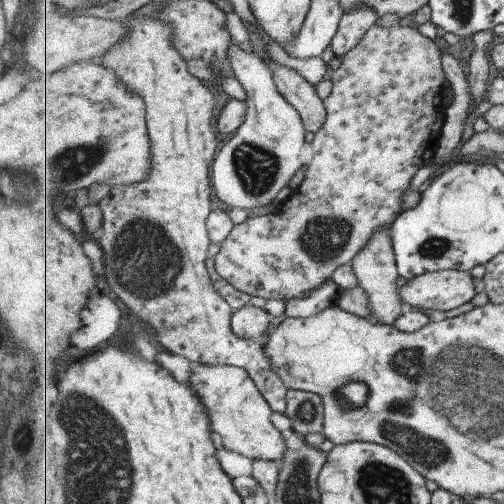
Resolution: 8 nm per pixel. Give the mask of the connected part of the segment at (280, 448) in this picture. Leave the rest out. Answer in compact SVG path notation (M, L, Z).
M203 365L193 370L189 384L197 392L199 400L207 404L211 430L223 436L223 444L250 459L282 460L288 449L281 431L271 422L274 410L255 384L251 375L241 367L229 365Z

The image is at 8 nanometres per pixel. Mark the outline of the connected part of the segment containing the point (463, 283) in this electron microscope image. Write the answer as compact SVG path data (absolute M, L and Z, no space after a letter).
M447 269L425 273L401 284L398 293L406 309L450 311L475 298L475 280L468 272Z

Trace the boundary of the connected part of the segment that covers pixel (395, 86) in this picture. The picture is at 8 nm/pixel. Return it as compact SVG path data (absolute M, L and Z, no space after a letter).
M374 24L362 38L362 41L351 52L343 57L344 63L337 71L331 75L333 82L332 91L324 99L324 105L328 112L325 126L314 135L311 143L314 155L311 162L307 165L303 184L290 198L284 198L279 210L274 213L253 216L248 221L235 225L231 234L224 243L220 245L220 251L211 261L214 274L230 282L237 290L259 296L265 300L279 298L283 301L290 301L292 298L308 295L312 290L319 288L327 279L334 279L333 276L339 267L344 264L351 264L357 253L369 242L374 230L380 226L393 228L396 218L401 214L401 197L406 190L413 189L412 180L419 172L420 168L425 167L436 158L436 152L440 147L440 136L442 126L446 120L446 107L444 105L444 94L449 85L446 72L442 61L442 50L437 46L436 41L421 34L417 28L411 26L394 25L381 27Z

